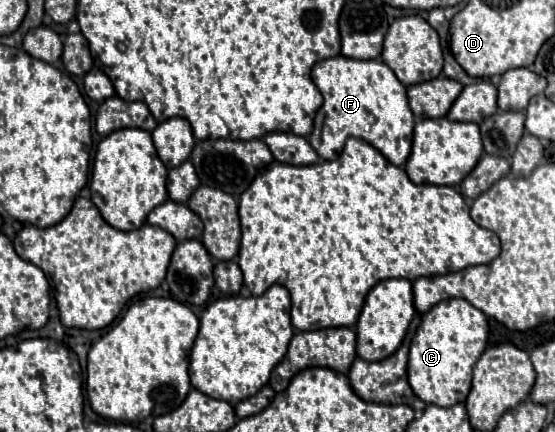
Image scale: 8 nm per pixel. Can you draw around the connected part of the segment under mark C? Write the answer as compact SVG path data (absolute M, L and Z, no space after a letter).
M449 298L423 314L409 348L409 384L413 392L435 406L463 402L471 388L471 370L487 346L487 316L463 298Z

